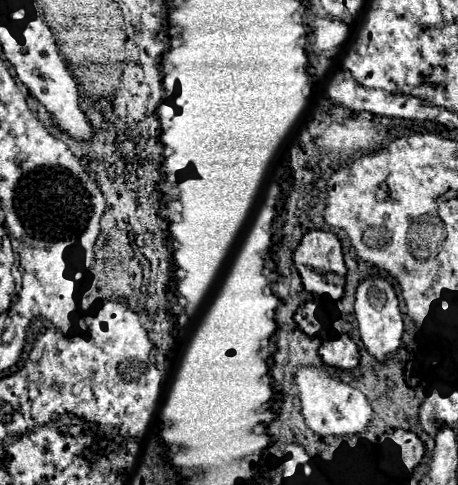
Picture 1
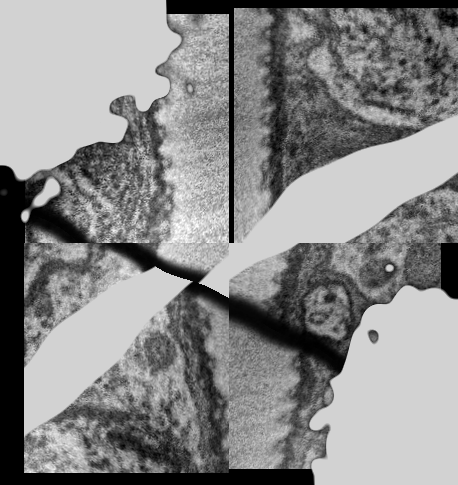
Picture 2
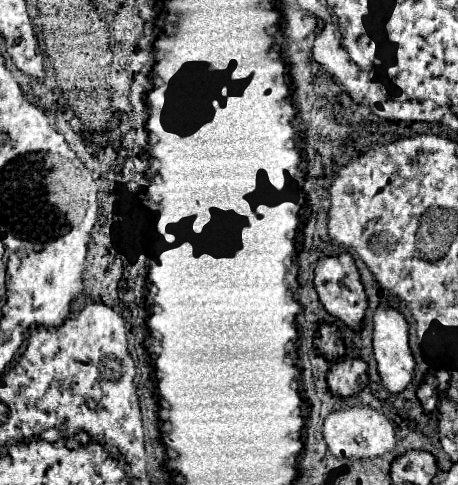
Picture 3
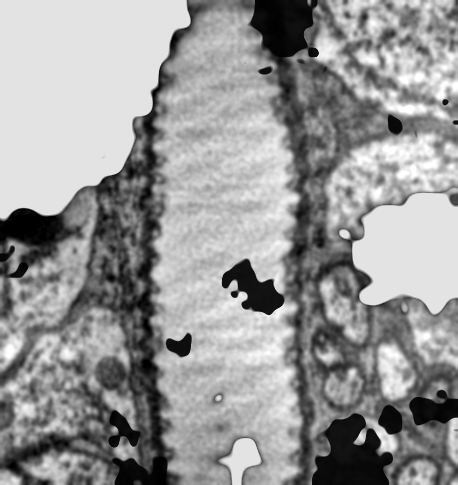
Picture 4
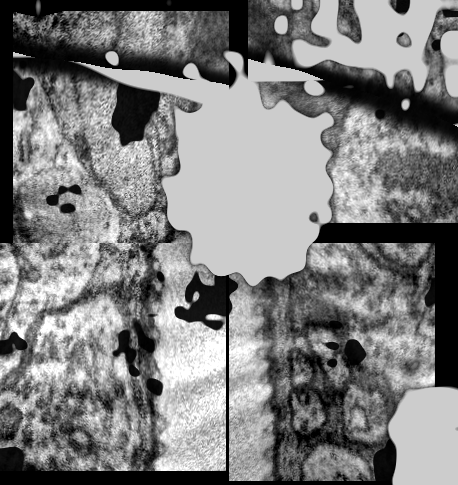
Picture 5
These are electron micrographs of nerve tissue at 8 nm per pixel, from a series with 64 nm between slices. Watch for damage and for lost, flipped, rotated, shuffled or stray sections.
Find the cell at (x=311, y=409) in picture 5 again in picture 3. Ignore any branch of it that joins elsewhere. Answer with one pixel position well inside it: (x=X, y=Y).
(x=348, y=377)

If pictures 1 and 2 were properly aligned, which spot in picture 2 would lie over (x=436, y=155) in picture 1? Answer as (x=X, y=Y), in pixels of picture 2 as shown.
(x=457, y=209)

